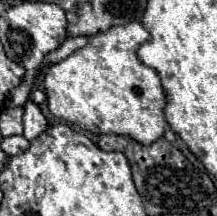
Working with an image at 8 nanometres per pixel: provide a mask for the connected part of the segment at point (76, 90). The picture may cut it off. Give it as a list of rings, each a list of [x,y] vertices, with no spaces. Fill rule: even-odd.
[[[126,23],[120,27],[112,27],[106,33],[98,33],[88,39],[88,43],[80,49],[76,49],[70,57],[64,61],[50,65],[44,71],[44,89],[48,97],[48,109],[54,117],[64,119],[72,125],[78,125],[80,129],[86,129],[94,135],[104,133],[116,133],[116,135],[130,135],[134,141],[142,145],[152,145],[156,139],[160,139],[168,127],[164,119],[164,93],[158,75],[154,69],[142,65],[136,57],[136,49],[140,43],[150,39],[150,33],[138,23]]]

